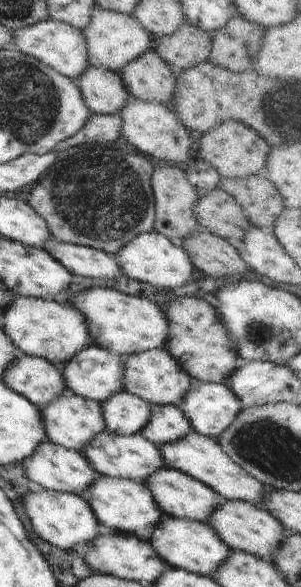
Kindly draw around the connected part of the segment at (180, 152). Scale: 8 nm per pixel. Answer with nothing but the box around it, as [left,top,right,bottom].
[118,95,197,167]

